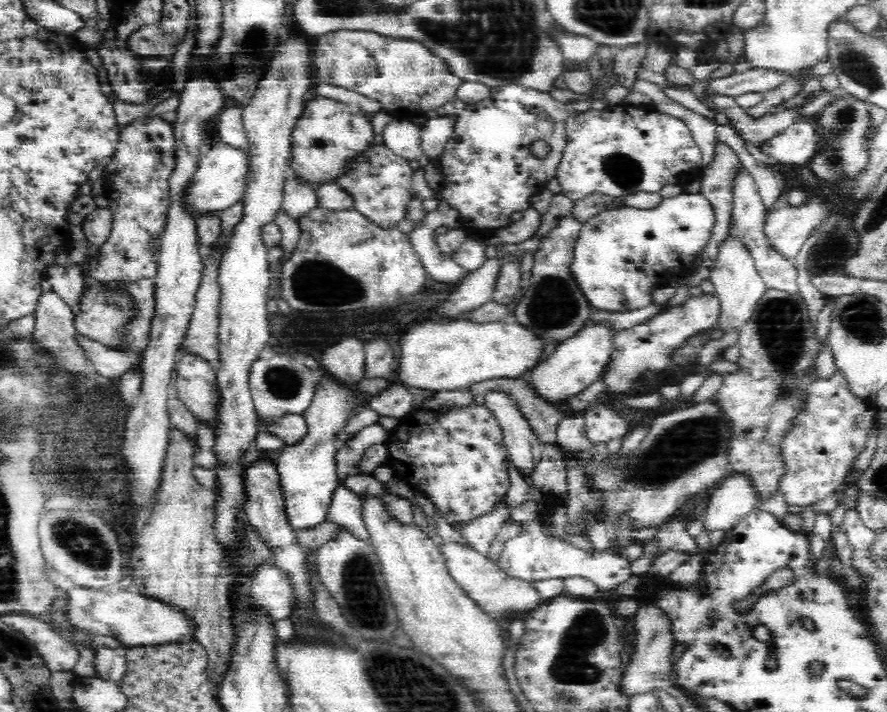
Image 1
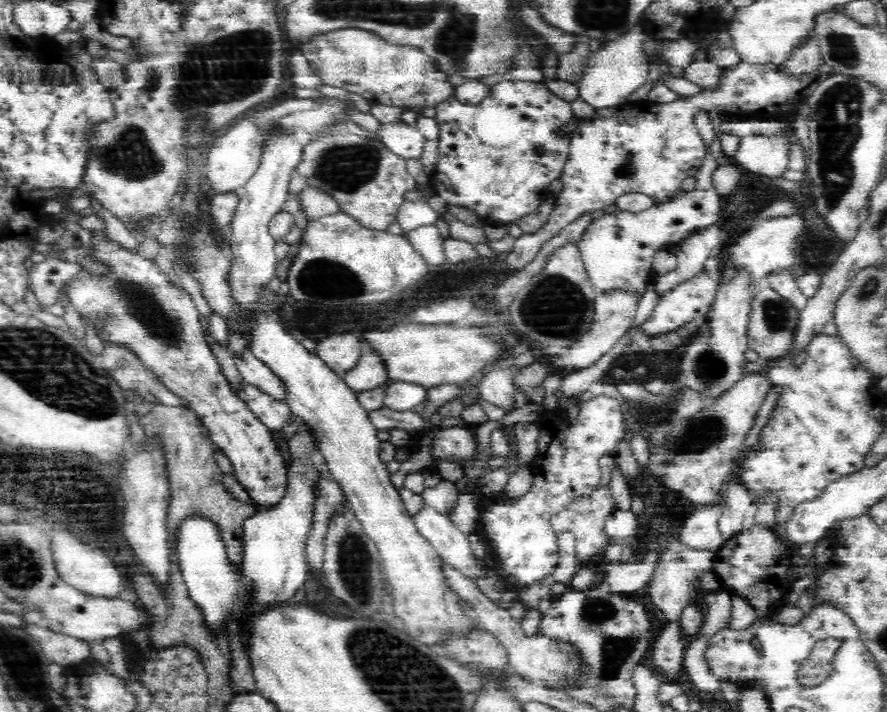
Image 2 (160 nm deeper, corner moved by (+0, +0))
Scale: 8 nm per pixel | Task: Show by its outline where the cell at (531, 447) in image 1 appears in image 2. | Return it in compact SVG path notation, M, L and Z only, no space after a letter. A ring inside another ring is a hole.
M500 362L498 366L492 366L488 368L485 377L479 384L479 390L481 390L481 397L502 408L506 416L512 414L516 410L514 402L516 402L516 389L512 385L512 374L517 372L514 367L506 368L503 366L503 362Z

